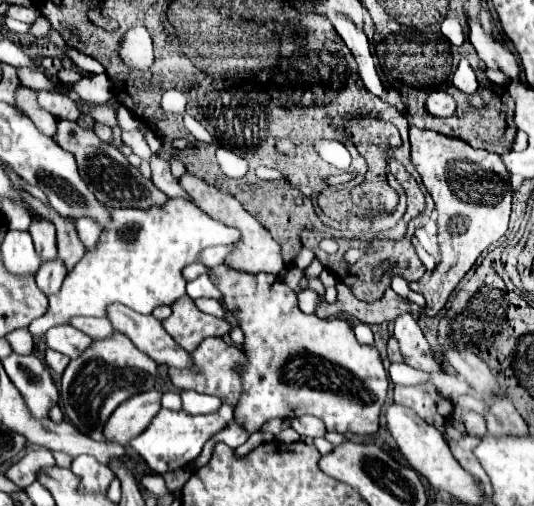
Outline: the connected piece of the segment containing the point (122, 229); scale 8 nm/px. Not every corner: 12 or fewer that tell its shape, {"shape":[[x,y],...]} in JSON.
{"shape":[[186,198],[114,208],[32,336],[110,302],[186,294],[182,268],[240,238]]}

